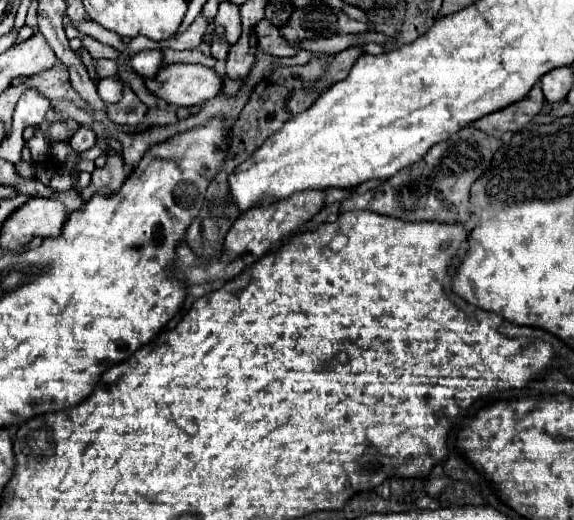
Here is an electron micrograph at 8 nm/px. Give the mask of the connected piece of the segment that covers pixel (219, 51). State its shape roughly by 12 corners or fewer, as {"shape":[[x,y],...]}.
{"shape":[[225,36],[211,40],[211,54],[219,62],[227,58],[229,42]]}

